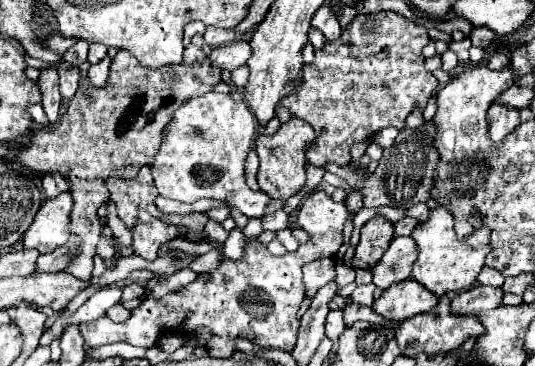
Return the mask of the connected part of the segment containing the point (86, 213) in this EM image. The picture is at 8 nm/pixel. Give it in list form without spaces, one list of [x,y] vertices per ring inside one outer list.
[[[119,50],[117,56],[111,62],[109,68],[109,80],[103,88],[95,88],[89,80],[89,76],[81,78],[81,86],[77,94],[71,98],[65,114],[57,122],[57,128],[47,126],[39,130],[31,130],[31,138],[27,144],[17,146],[17,160],[27,166],[29,170],[35,172],[57,172],[69,180],[71,184],[71,194],[73,194],[73,210],[71,210],[71,232],[81,236],[81,254],[67,266],[65,272],[89,280],[91,270],[93,270],[93,256],[95,256],[95,246],[101,238],[103,222],[97,216],[97,208],[109,200],[109,190],[105,180],[115,176],[117,170],[125,166],[135,166],[141,168],[145,164],[153,164],[153,156],[157,154],[157,148],[161,146],[161,130],[169,122],[169,116],[173,116],[173,108],[179,108],[185,100],[193,96],[201,96],[213,86],[221,82],[221,68],[213,66],[207,58],[201,62],[193,64],[177,64],[177,66],[161,66],[161,68],[145,68],[137,62],[135,56],[131,56],[125,50]]]

